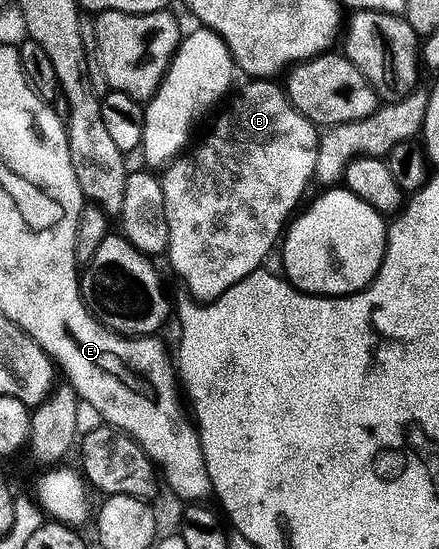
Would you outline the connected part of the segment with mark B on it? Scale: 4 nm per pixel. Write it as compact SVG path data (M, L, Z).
M253 80L235 96L228 101L229 109L218 118L213 133L197 149L178 156L160 177L169 223L167 260L173 263L178 278L185 280L188 295L202 304L212 304L252 272L262 271L261 263L272 252L274 255L287 225L302 207L301 199L309 183L314 183L319 158L319 128L295 110L282 85Z

